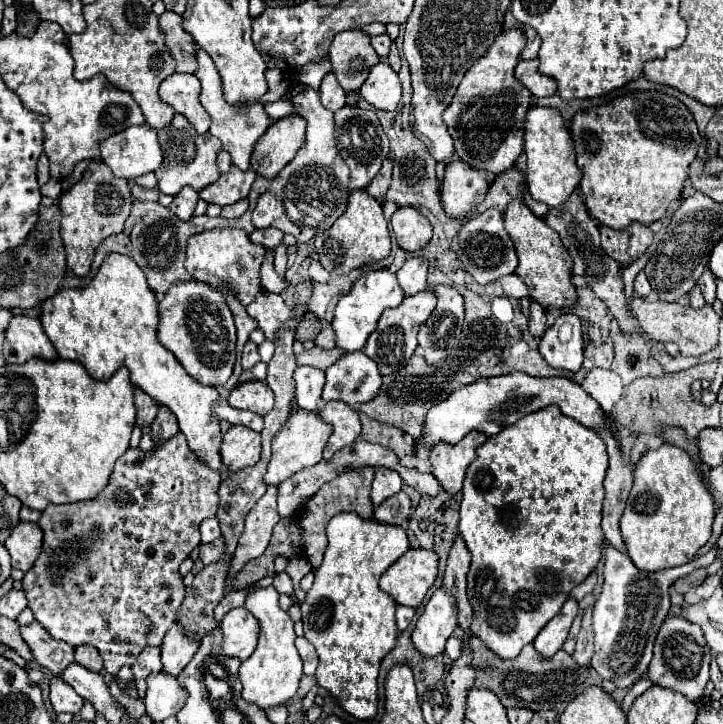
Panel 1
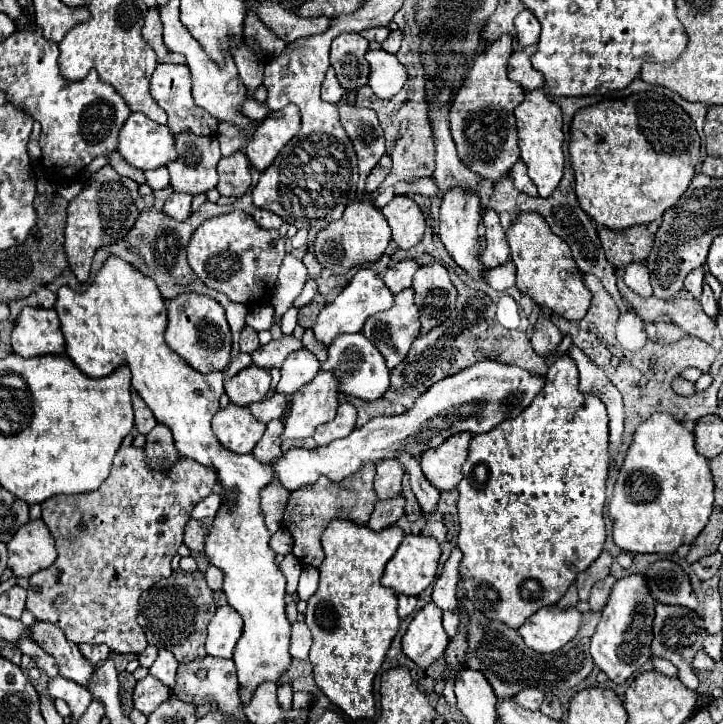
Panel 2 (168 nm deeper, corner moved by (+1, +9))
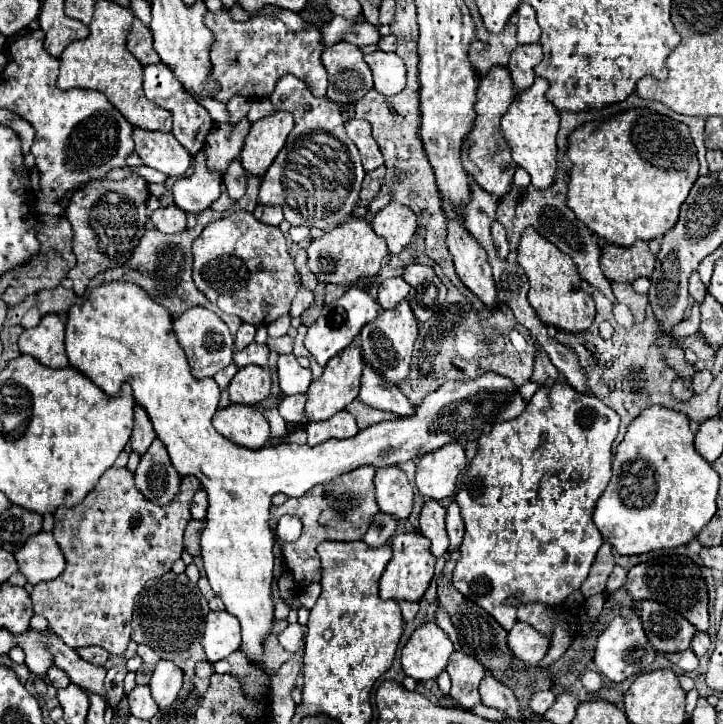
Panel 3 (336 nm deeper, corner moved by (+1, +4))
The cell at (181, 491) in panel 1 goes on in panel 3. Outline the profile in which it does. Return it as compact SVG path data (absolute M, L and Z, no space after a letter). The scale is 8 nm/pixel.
M111 468L107 470L97 488L87 494L87 498L73 508L59 506L55 516L53 538L57 540L63 556L67 560L65 570L49 582L39 582L31 594L33 612L49 620L49 630L61 636L61 640L71 648L83 646L101 646L113 656L123 656L127 644L131 640L131 614L133 614L133 598L141 592L145 582L151 578L159 578L167 574L175 560L181 558L183 552L183 530L191 520L189 504L195 492L201 490L201 482L197 478L183 476L181 488L177 496L161 506L147 500L135 486L135 474L127 468Z

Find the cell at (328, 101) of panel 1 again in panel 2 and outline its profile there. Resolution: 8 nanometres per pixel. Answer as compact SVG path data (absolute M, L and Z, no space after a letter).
M327 69L327 75L325 75L323 87L321 87L321 99L325 99L325 101L341 99L343 93L345 93L345 89L339 85L339 81L337 81L333 69Z

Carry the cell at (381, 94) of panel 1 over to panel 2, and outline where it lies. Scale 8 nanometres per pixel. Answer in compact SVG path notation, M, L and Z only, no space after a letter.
M383 49L367 51L367 61L371 65L369 87L381 99L389 99L401 91L403 83L407 81L407 71L399 63L399 59Z

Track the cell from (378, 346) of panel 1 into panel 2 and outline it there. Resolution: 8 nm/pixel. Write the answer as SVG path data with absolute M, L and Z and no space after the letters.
M405 289L405 291L395 295L395 301L393 301L391 309L375 313L373 317L369 317L369 321L365 323L363 335L381 351L381 355L385 357L387 367L395 369L407 357L407 351L409 351L411 343L417 339L419 331L421 331L419 309L417 309L417 305L413 301L413 289Z

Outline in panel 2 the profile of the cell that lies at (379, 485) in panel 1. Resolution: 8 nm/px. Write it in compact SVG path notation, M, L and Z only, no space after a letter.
M383 459L377 463L375 493L379 499L399 497L403 491L403 465L397 459Z

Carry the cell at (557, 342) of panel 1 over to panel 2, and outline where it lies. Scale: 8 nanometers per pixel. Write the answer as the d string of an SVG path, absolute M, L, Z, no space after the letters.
M561 355L547 371L545 375L545 387L543 391L533 399L533 403L515 419L505 419L501 425L493 427L493 431L483 433L483 435L473 435L471 445L469 445L469 459L461 467L463 479L457 485L459 491L459 521L461 521L461 531L459 531L459 549L463 551L463 559L459 563L459 577L461 585L465 587L465 595L473 601L473 605L485 613L491 619L499 619L507 623L511 629L519 629L527 617L531 617L537 609L555 605L569 585L575 581L577 573L585 571L595 557L603 551L605 543L605 521L603 521L603 507L605 507L605 483L607 483L607 471L609 471L609 419L607 419L607 409L603 401L595 395L581 393L577 389L579 385L579 373L575 363L567 357Z

